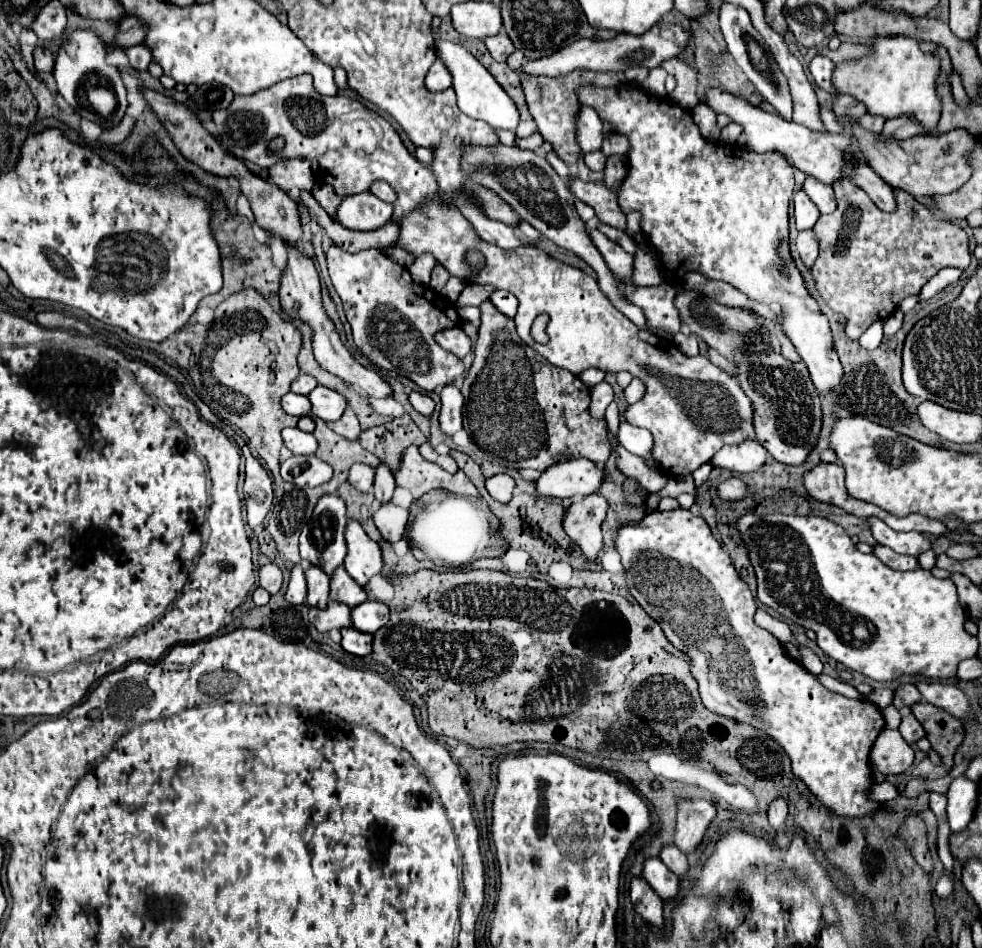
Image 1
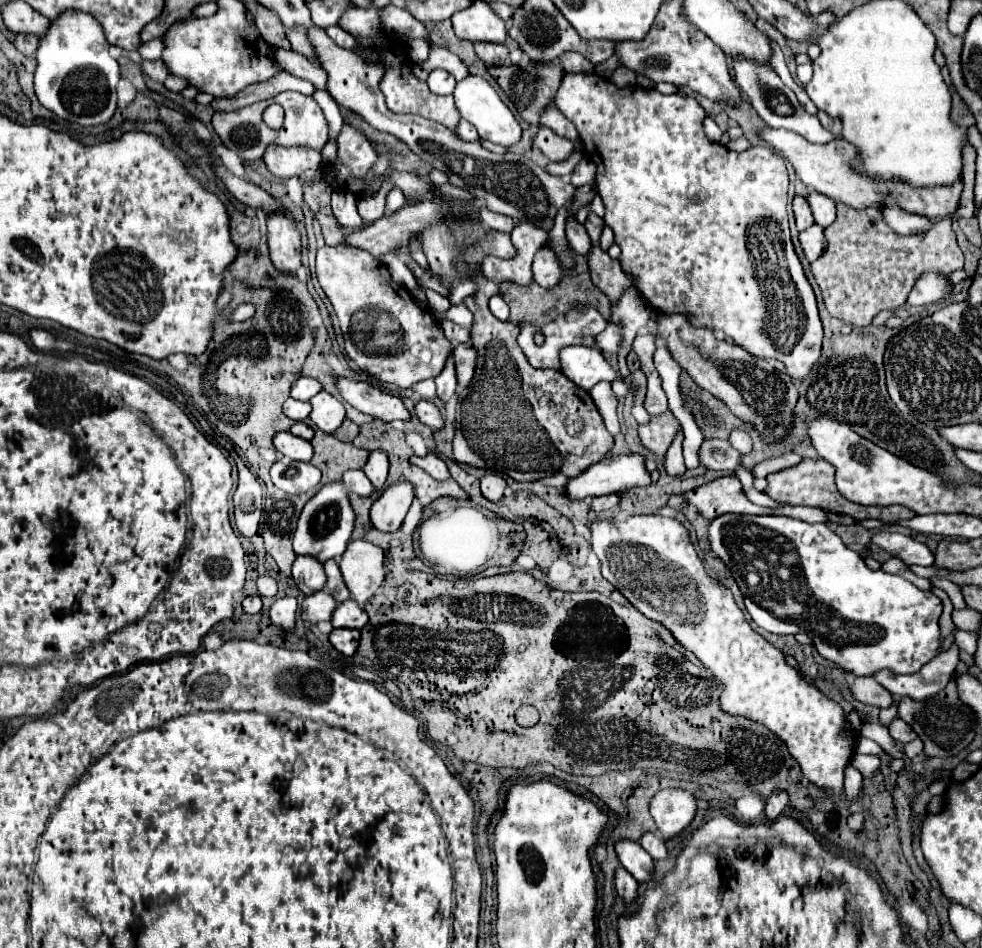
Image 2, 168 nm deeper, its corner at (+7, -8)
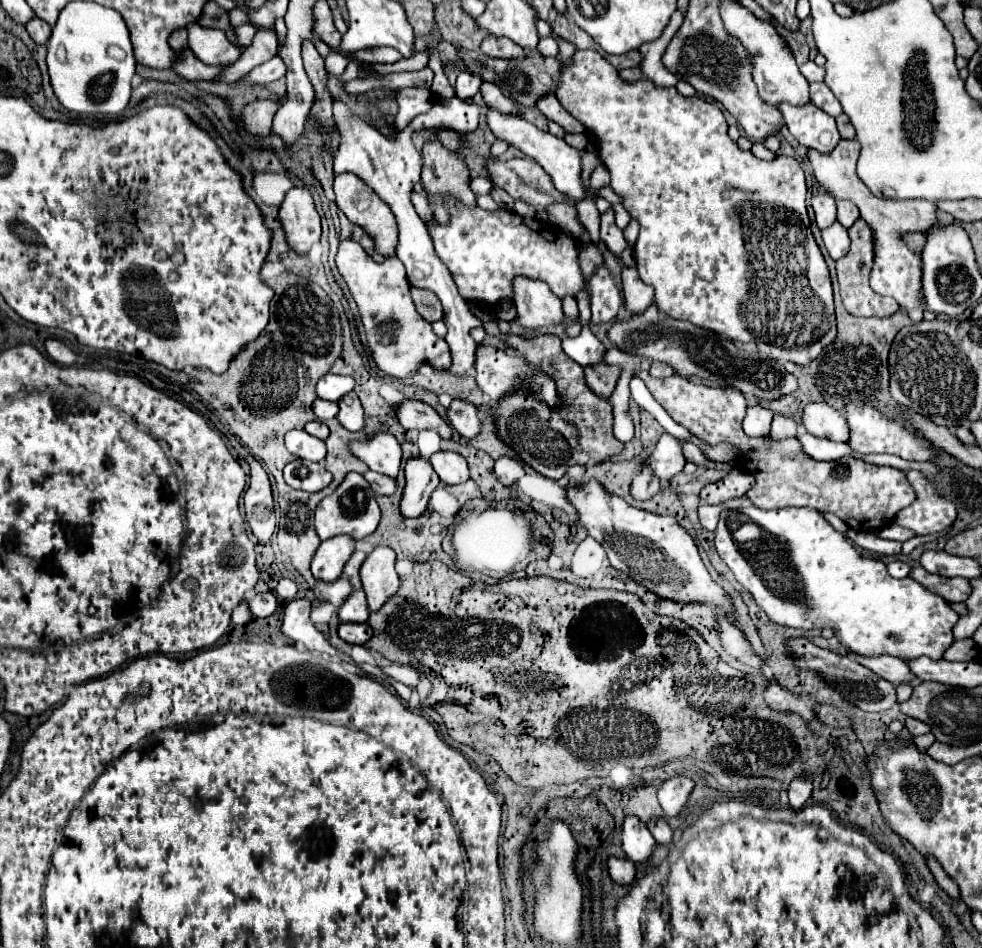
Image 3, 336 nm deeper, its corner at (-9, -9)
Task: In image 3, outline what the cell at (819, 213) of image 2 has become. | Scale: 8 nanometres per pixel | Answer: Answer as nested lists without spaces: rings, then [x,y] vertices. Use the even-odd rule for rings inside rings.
[[[838,200],[838,222],[844,228],[850,228],[858,218],[860,218],[860,214],[858,214],[856,204],[852,204],[848,200]]]

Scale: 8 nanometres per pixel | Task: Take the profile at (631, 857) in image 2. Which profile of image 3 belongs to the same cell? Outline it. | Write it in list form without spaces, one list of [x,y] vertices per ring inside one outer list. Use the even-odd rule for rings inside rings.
[[[626,816],[622,824],[622,850],[634,862],[644,862],[650,858],[656,840],[652,838],[650,830],[638,816]]]

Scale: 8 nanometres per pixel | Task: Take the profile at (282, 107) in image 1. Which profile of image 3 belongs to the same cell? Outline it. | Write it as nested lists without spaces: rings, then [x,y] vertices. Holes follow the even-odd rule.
[[[282,96],[278,102],[274,100],[256,100],[244,108],[244,126],[254,138],[264,138],[270,134],[272,118],[280,104],[286,102],[286,96]]]

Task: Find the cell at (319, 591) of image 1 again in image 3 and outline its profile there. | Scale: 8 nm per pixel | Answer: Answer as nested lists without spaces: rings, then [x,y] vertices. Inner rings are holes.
[[[336,536],[332,540],[324,540],[312,560],[314,578],[320,578],[324,582],[338,580],[354,548],[356,548],[356,542],[350,536]]]

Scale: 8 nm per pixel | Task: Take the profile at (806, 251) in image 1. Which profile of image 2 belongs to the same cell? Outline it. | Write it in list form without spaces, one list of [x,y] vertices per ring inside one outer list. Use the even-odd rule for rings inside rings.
[[[812,225],[804,231],[800,231],[800,245],[810,263],[814,263],[824,251],[824,233],[822,231],[824,229],[820,225]]]

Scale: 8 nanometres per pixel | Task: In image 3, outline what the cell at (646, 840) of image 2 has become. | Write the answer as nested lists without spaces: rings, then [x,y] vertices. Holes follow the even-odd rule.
[[[652,818],[648,822],[648,830],[656,838],[656,842],[660,842],[660,844],[670,844],[672,842],[672,828],[666,824],[664,818]]]

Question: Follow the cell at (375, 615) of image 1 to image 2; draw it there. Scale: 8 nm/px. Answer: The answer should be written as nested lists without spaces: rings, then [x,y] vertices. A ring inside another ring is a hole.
[[[344,601],[336,607],[332,615],[332,625],[336,629],[364,629],[368,625],[368,613],[356,601]]]

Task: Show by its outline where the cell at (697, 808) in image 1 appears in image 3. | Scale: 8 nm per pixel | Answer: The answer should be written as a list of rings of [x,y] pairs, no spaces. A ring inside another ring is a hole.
[[[674,776],[666,782],[662,782],[662,786],[658,788],[658,802],[660,802],[664,814],[676,816],[684,808],[692,788],[694,788],[694,782],[688,776]]]

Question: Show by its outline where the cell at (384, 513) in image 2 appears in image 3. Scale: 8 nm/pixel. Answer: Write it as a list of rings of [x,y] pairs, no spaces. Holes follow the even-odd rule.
[[[422,456],[410,458],[404,470],[406,470],[406,488],[400,502],[400,512],[402,516],[416,518],[426,510],[430,494],[436,490],[440,478],[432,470],[430,462]]]

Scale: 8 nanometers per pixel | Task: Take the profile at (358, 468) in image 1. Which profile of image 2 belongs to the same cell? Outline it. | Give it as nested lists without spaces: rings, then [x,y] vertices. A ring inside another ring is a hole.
[[[360,469],[358,471],[346,471],[342,481],[348,487],[348,491],[352,491],[360,497],[368,497],[372,493],[372,483],[368,481],[368,477]]]

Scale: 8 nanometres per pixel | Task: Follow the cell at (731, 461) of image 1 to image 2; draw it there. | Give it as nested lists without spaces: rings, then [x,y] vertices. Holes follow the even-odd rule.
[[[732,431],[732,435],[730,435],[730,445],[732,445],[734,449],[738,449],[742,457],[752,451],[752,439],[750,439],[750,435],[748,435],[746,431]]]

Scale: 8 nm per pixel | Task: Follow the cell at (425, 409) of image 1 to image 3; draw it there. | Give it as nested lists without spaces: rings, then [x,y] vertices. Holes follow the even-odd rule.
[[[454,400],[452,406],[448,408],[448,420],[452,428],[464,436],[464,438],[474,438],[480,434],[480,418],[478,418],[478,408],[470,402],[464,400]]]

